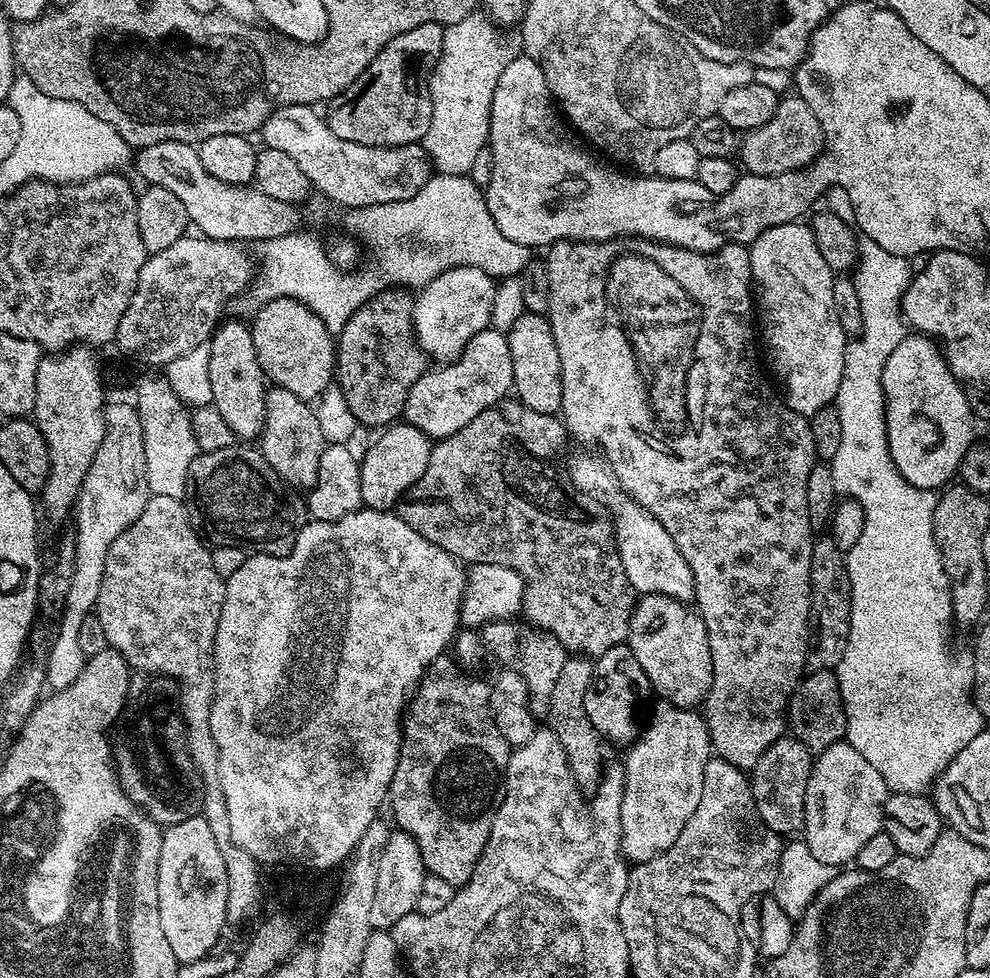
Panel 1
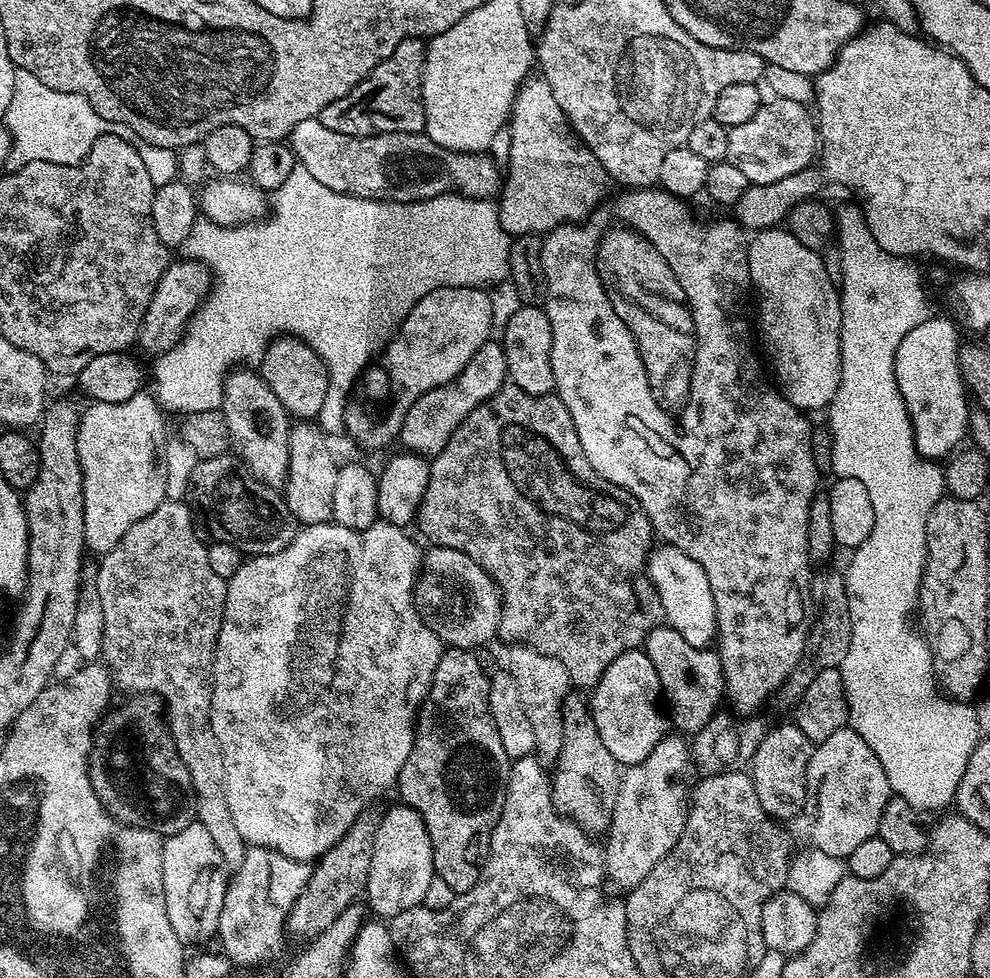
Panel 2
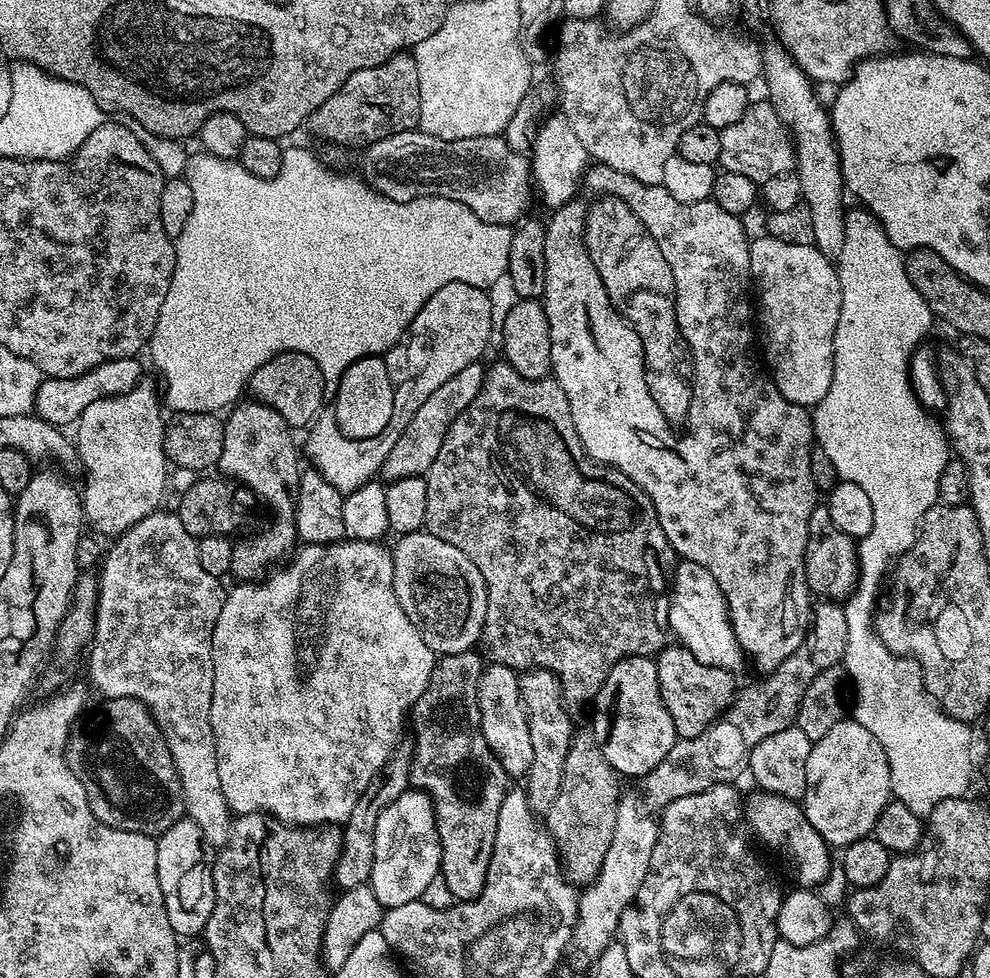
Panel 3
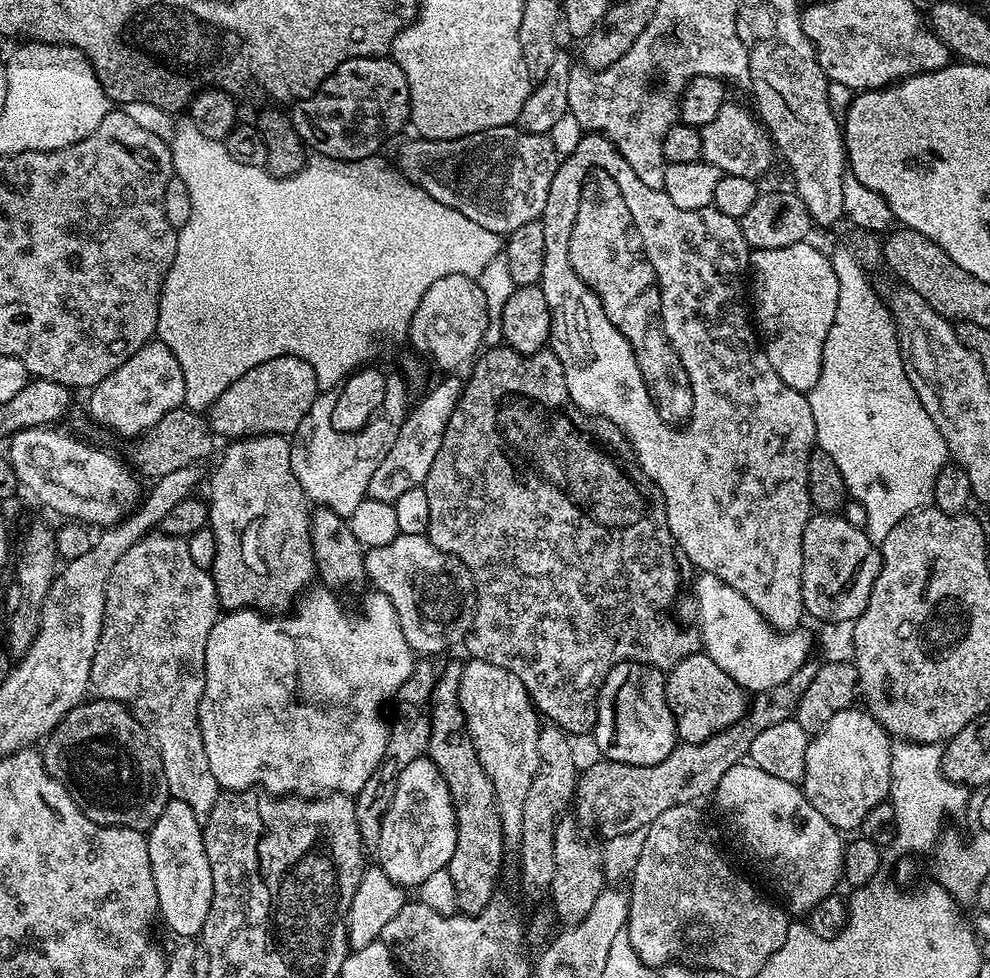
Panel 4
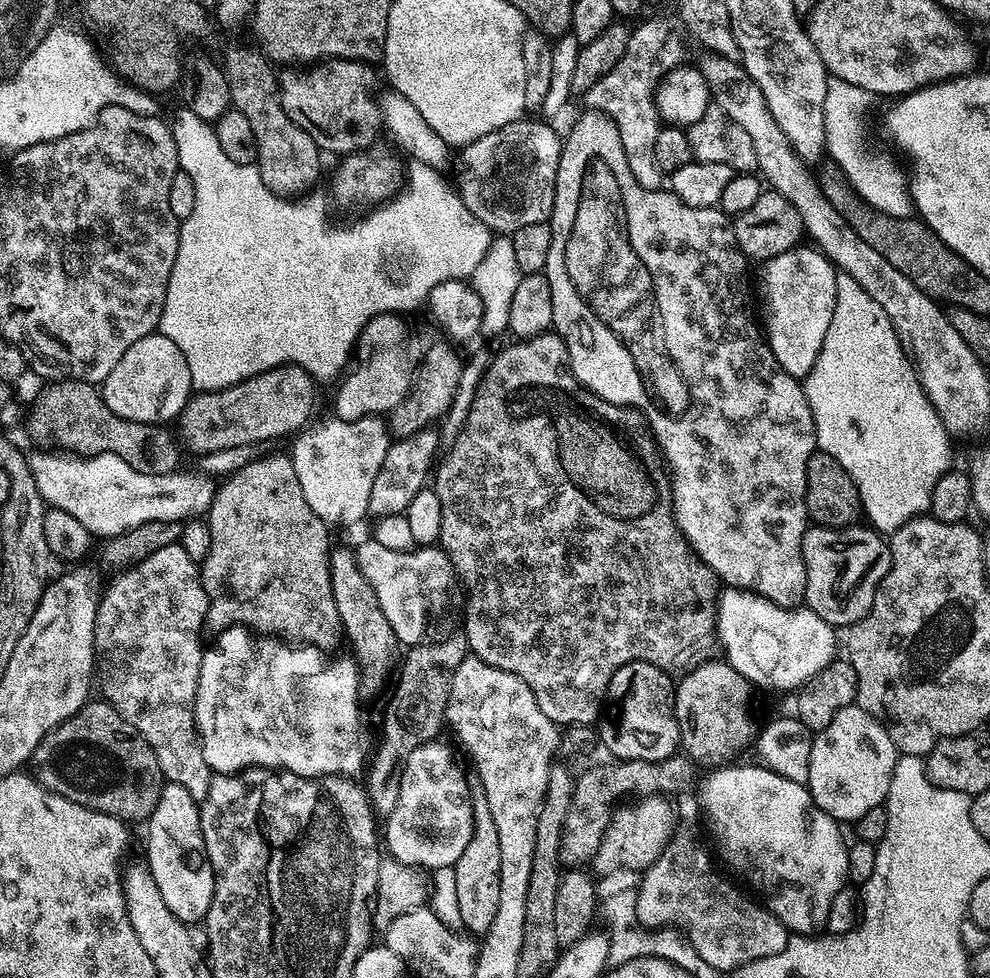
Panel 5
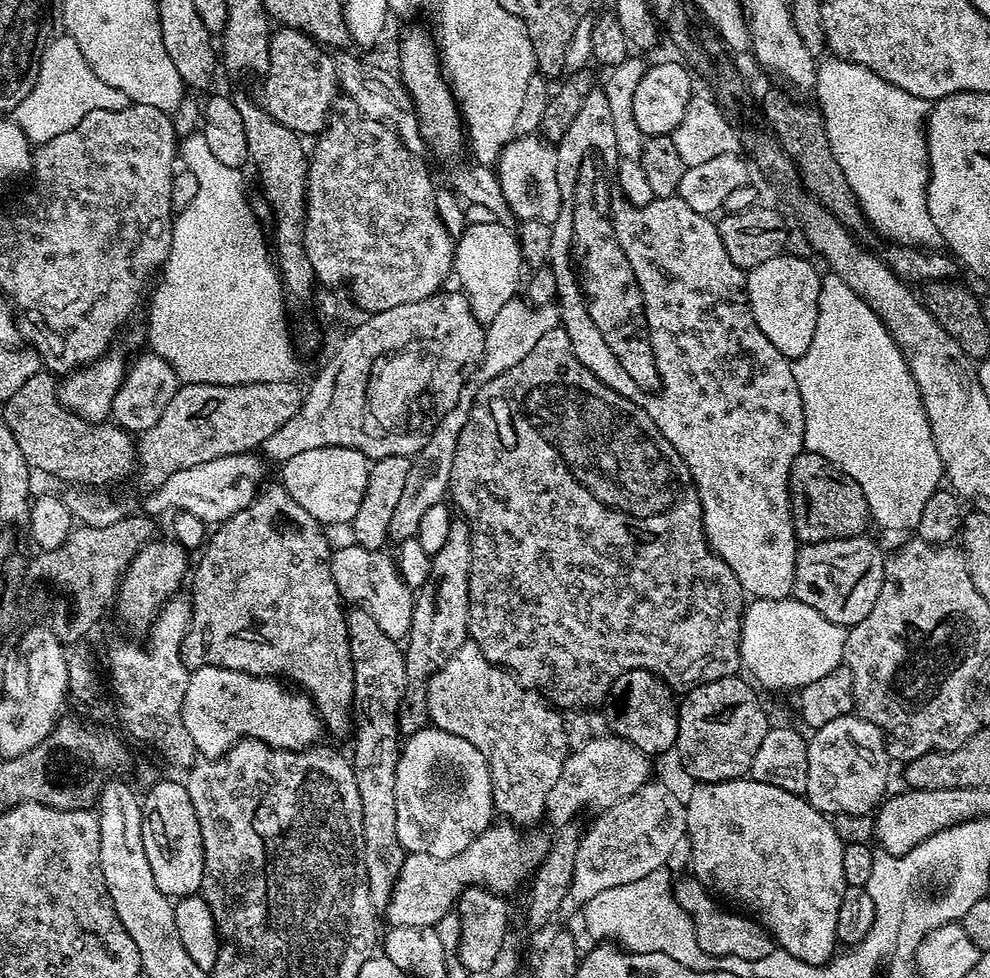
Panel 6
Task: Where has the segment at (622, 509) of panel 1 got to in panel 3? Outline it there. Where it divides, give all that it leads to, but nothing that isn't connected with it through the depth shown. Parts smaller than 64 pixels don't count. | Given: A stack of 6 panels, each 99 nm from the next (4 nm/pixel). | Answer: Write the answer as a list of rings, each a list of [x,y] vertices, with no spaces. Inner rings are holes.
[[[681,559],[679,563],[672,580],[672,628],[680,639],[677,641],[688,648],[698,662],[739,673],[739,668],[746,664],[746,654],[736,640],[732,622],[728,619],[728,604],[718,582],[714,582],[714,574],[710,574],[706,566],[698,566],[698,562]]]

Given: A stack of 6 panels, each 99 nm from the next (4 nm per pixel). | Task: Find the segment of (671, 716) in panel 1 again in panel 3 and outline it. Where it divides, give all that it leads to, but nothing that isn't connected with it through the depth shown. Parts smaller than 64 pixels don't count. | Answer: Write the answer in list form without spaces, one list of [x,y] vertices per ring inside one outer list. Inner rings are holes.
[[[621,795],[620,805],[616,808],[614,838],[610,838],[610,850],[606,850],[602,870],[598,878],[594,878],[592,883],[579,893],[580,902],[576,926],[572,929],[571,947],[580,952],[592,952],[593,957],[601,956],[609,944],[613,943],[625,908],[636,899],[638,890],[650,870],[650,858],[660,837],[657,817],[652,817],[644,809],[645,801],[637,796]]]

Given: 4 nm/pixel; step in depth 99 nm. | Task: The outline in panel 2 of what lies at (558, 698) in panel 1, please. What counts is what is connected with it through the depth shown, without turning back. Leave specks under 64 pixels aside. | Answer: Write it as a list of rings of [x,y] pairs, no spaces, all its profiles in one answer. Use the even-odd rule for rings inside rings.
[[[569,691],[562,714],[563,746],[559,759],[554,762],[552,801],[556,803],[556,811],[561,816],[567,816],[585,832],[607,833],[612,827],[612,811],[616,808],[620,793],[621,765],[617,764],[614,754],[606,750],[606,742],[602,742],[602,734],[598,734],[598,726],[583,691]]]

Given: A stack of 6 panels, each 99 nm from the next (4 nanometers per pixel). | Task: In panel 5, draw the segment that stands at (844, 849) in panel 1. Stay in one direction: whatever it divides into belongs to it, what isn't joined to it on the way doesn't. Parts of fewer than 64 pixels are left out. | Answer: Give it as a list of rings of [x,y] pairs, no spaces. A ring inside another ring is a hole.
[[[855,706],[838,710],[834,722],[830,722],[830,726],[826,726],[812,737],[810,774],[806,787],[811,792],[814,802],[826,814],[830,814],[837,822],[854,822],[862,818],[866,810],[879,808],[887,801],[890,778],[894,774],[897,759],[898,753],[890,734],[873,716],[866,714],[866,710]]]

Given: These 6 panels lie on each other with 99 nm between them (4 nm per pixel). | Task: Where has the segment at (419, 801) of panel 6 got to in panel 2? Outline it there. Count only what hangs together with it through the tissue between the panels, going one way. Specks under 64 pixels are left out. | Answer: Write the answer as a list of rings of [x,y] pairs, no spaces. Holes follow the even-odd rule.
[[[399,807],[381,815],[374,842],[374,858],[370,866],[366,901],[377,912],[373,913],[380,918],[391,918],[402,914],[402,910],[421,907],[434,875],[432,839],[423,818],[413,808]]]

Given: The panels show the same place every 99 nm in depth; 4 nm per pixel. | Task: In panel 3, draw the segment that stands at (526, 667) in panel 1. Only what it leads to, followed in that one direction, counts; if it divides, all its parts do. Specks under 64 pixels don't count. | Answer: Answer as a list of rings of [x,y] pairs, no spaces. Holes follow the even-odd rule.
[[[530,668],[519,673],[520,697],[526,714],[526,722],[530,726],[530,747],[534,750],[534,758],[530,762],[526,773],[526,791],[530,806],[537,810],[546,810],[558,798],[558,786],[562,786],[562,770],[566,766],[566,754],[570,754],[574,727],[572,716],[567,712],[564,691],[560,685],[560,677],[545,668]]]

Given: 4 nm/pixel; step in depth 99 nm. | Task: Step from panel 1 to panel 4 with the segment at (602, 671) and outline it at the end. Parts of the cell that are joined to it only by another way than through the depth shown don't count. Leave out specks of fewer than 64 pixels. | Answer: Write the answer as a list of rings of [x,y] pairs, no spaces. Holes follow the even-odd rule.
[[[633,660],[622,662],[606,674],[604,684],[600,688],[600,697],[596,699],[596,748],[605,760],[632,763],[634,766],[654,766],[662,762],[675,750],[678,737],[676,734],[676,716],[668,705],[668,695],[664,689],[666,676],[659,668],[651,664],[639,664]]]

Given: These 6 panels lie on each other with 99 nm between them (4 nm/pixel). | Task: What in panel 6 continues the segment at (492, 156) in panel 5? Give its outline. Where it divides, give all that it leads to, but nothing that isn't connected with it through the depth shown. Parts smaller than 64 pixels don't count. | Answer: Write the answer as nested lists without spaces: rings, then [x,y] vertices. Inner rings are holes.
[[[520,134],[509,140],[494,165],[502,192],[517,221],[541,220],[552,224],[560,213],[558,186],[558,154],[549,141],[536,134]]]

